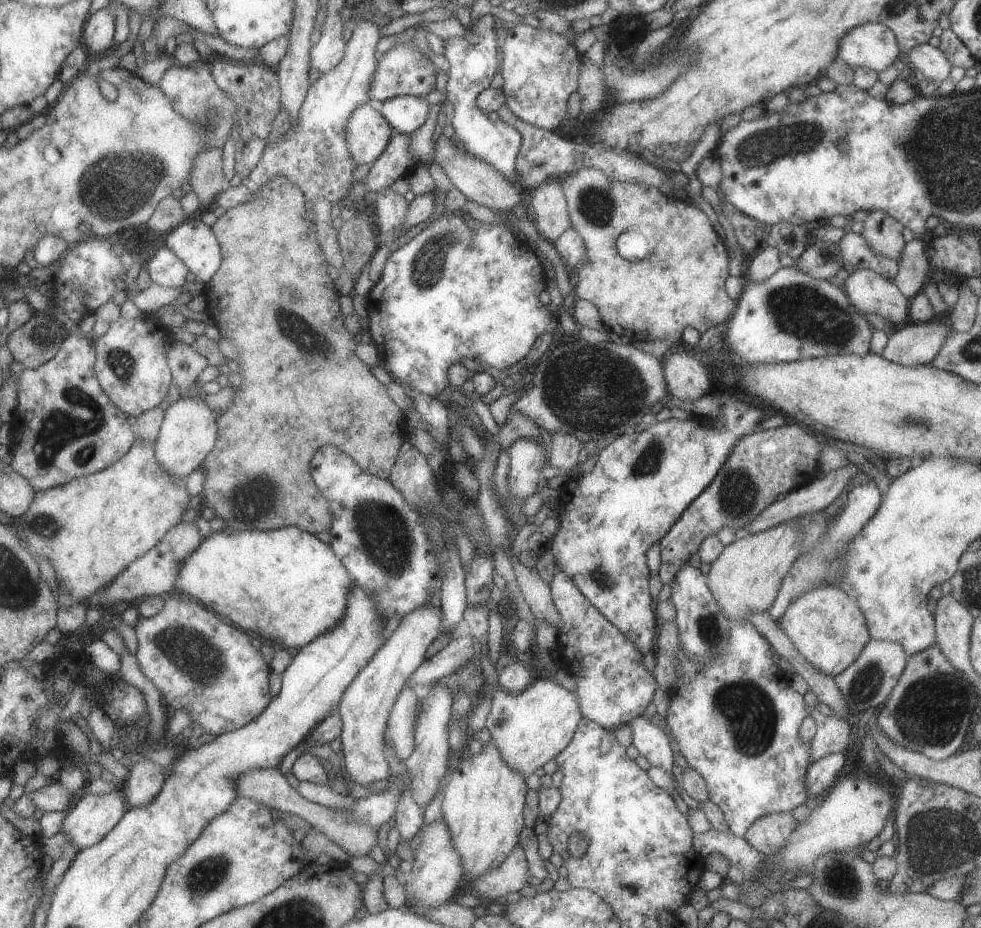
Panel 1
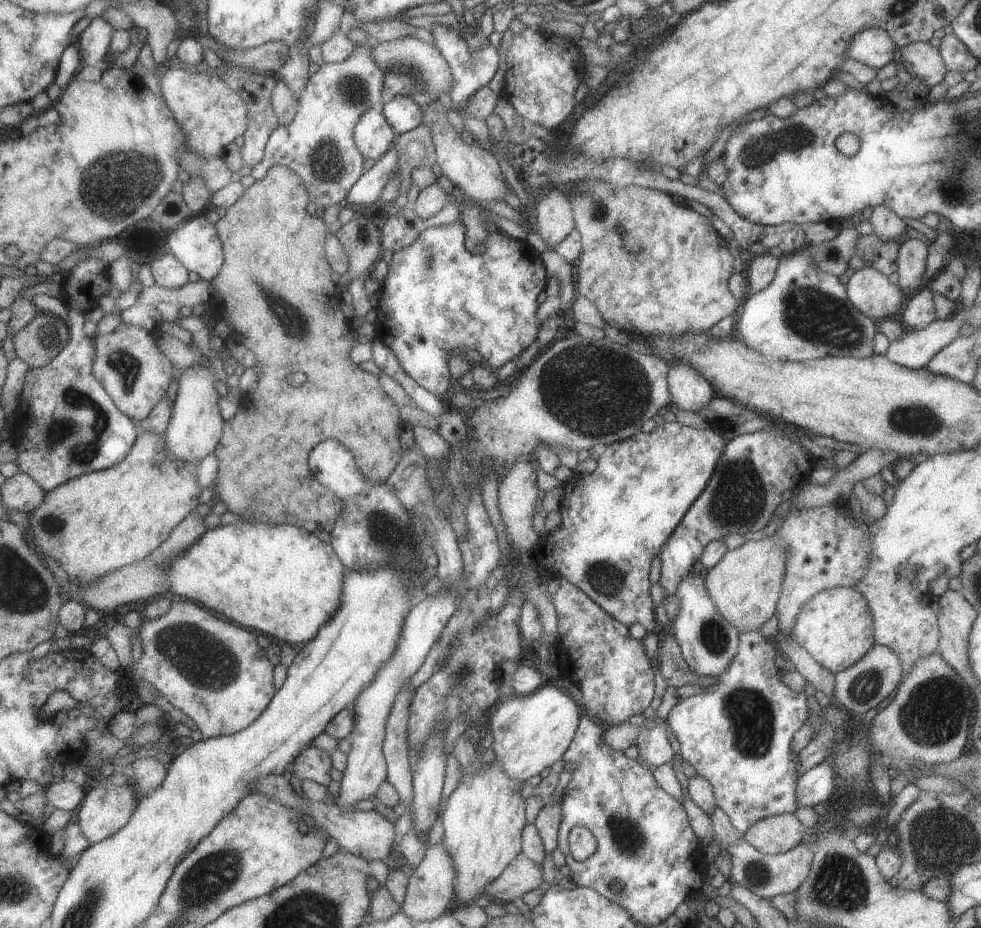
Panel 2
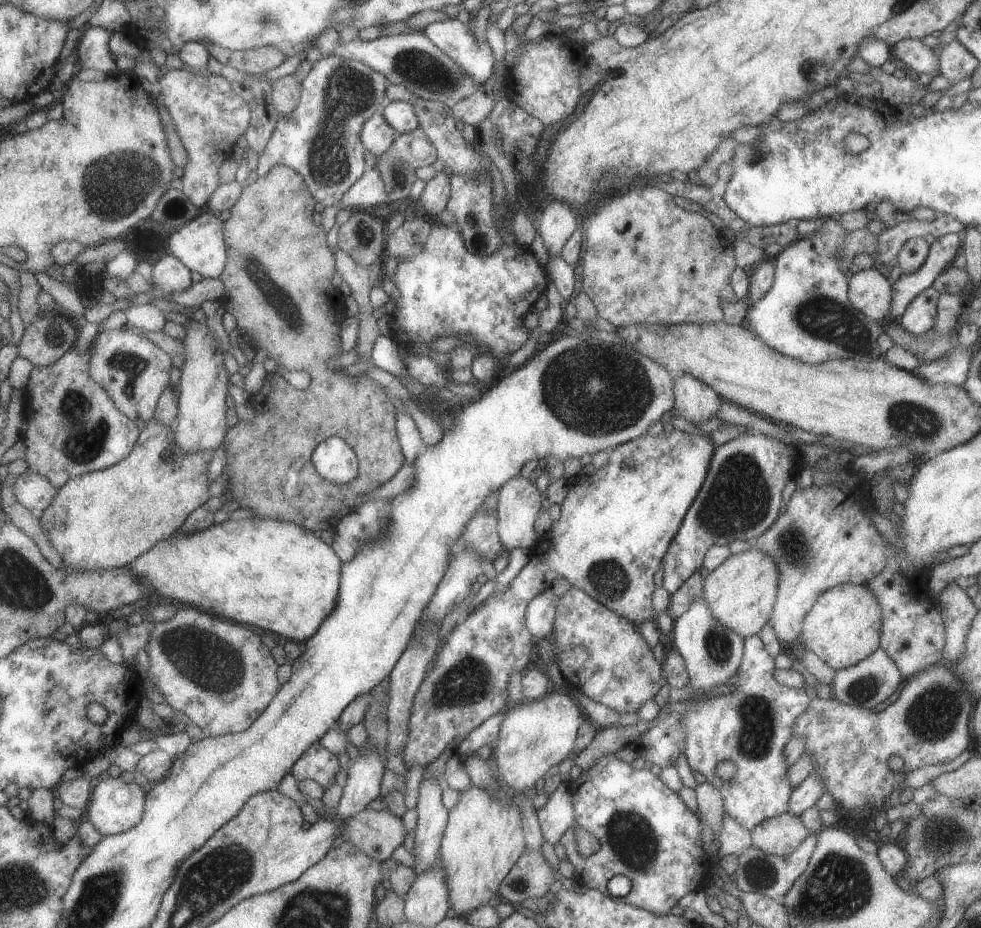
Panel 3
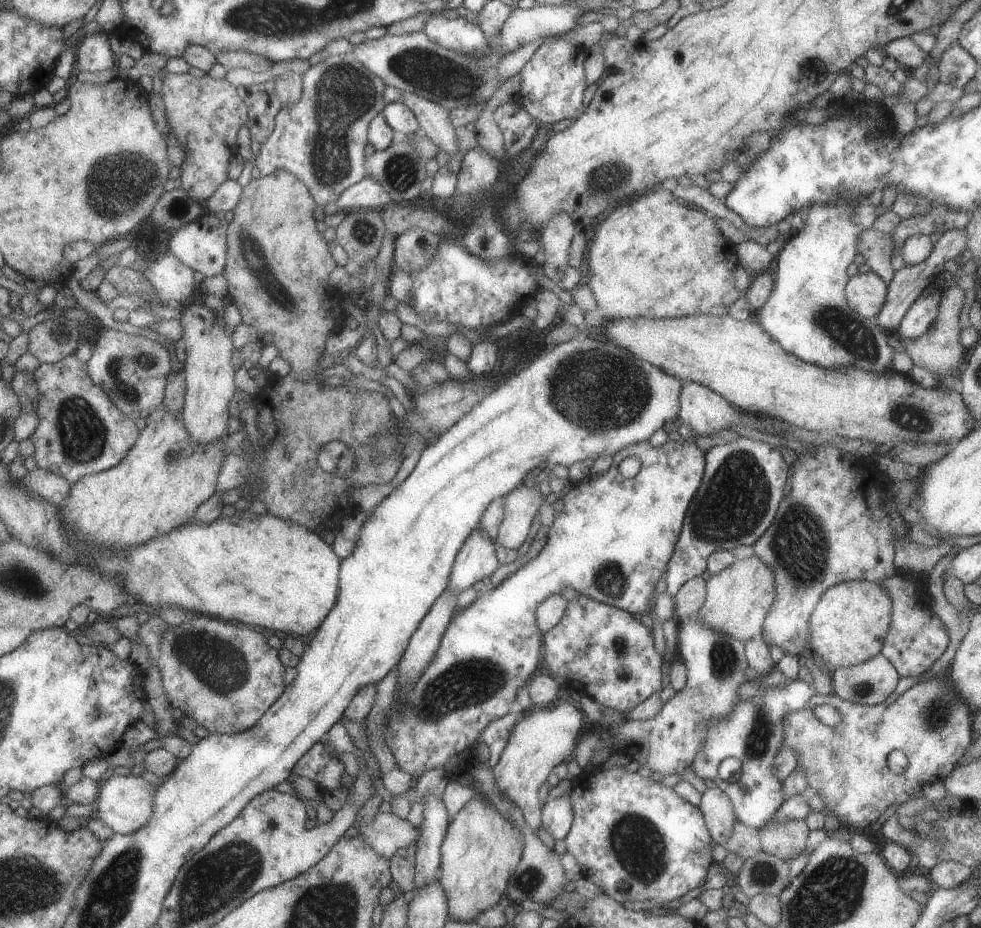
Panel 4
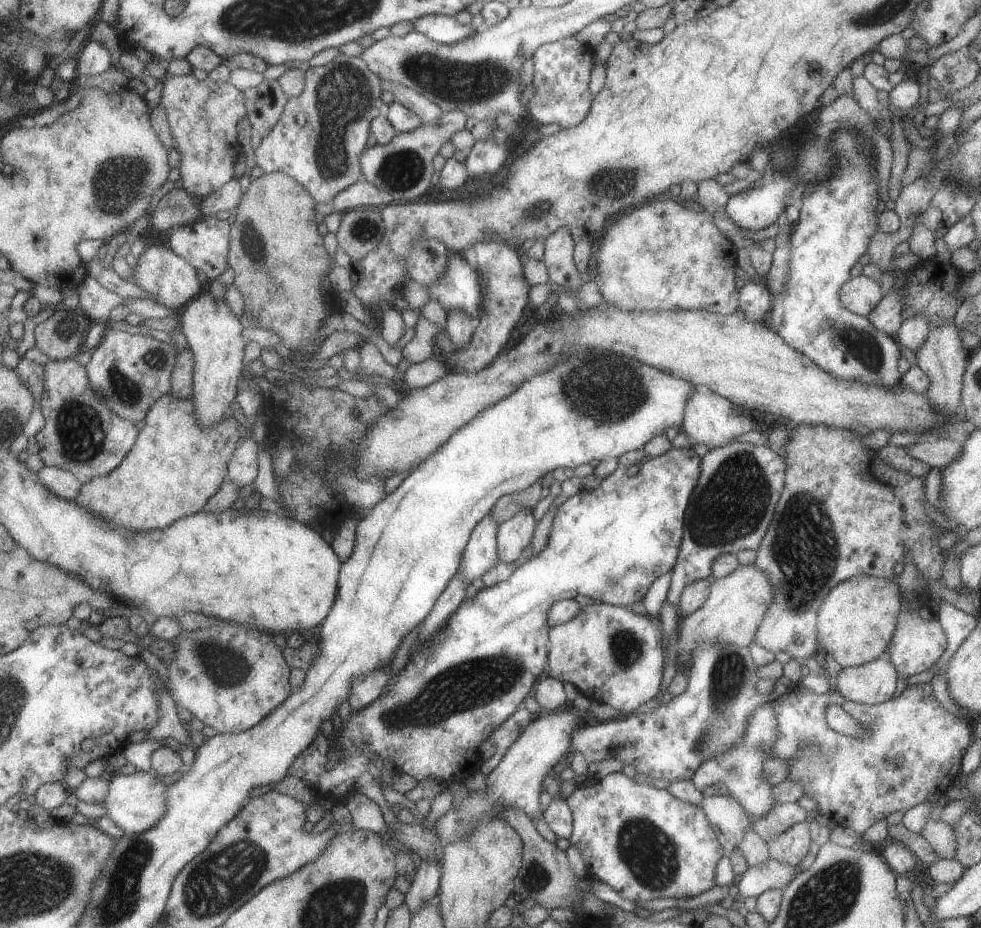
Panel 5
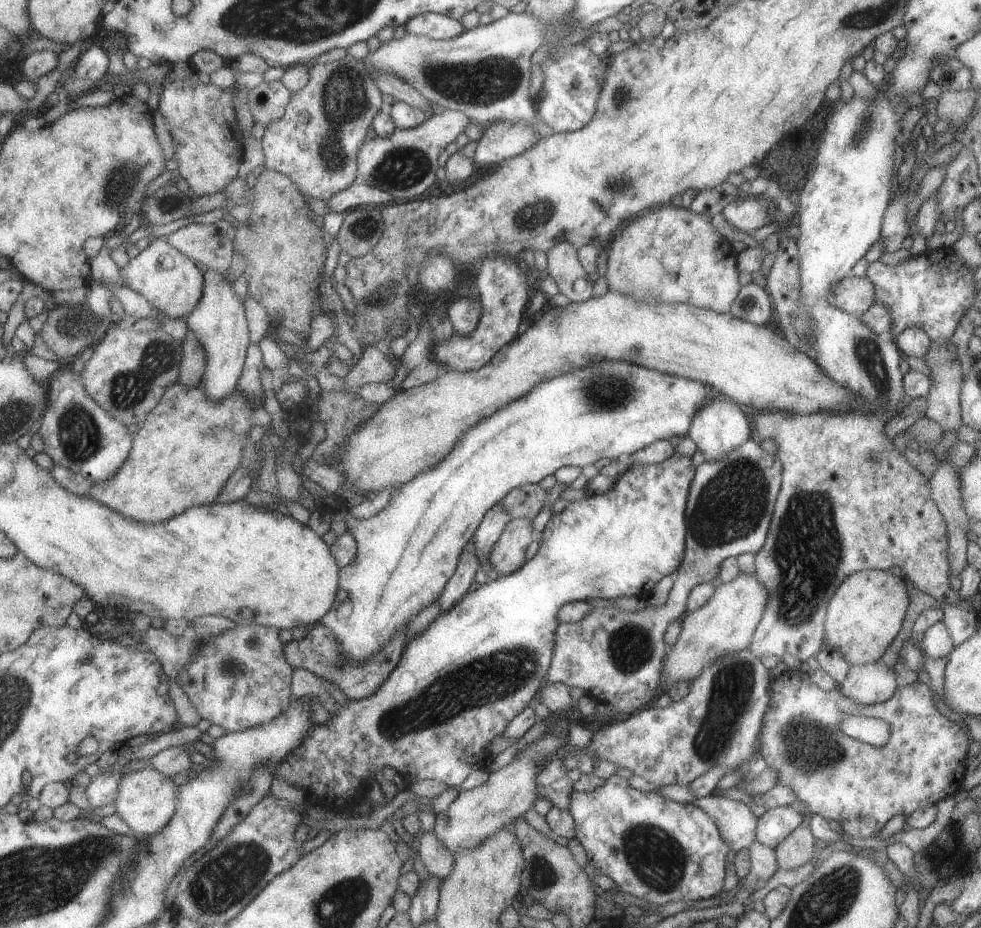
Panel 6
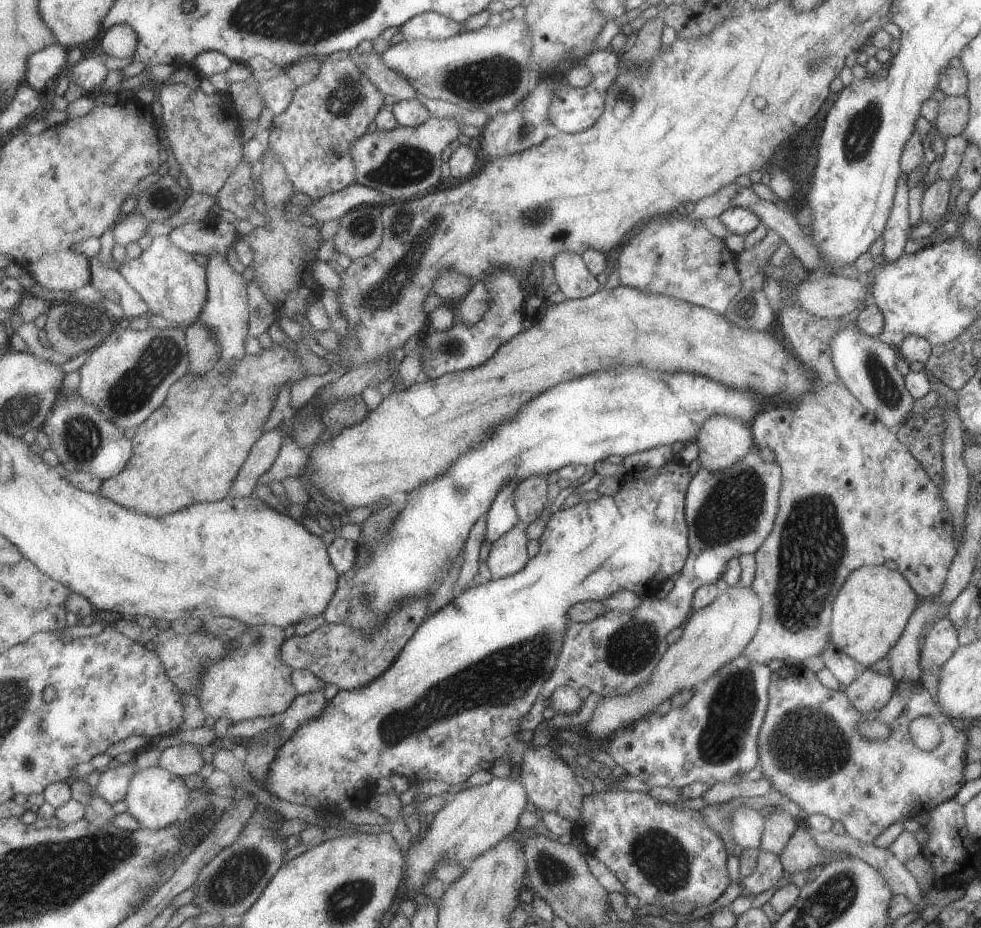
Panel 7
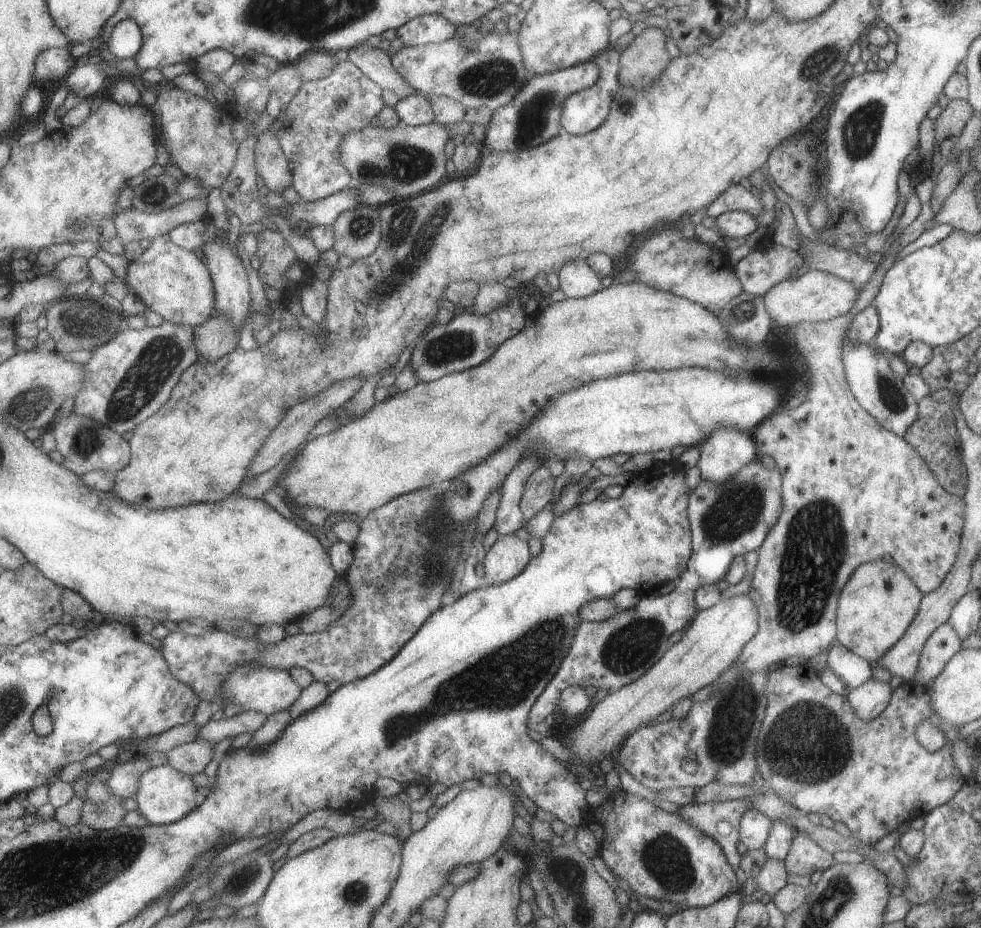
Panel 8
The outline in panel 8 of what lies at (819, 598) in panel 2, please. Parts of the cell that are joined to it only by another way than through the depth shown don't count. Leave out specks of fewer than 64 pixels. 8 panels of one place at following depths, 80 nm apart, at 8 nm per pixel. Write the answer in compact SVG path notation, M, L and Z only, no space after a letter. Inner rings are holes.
M877 559L856 566L839 596L835 642L870 664L876 662L903 636L923 595L895 563Z

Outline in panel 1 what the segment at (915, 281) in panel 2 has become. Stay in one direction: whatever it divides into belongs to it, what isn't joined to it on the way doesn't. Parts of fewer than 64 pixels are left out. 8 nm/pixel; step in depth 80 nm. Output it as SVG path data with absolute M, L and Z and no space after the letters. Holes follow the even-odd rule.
M916 237L907 242L902 249L902 252L898 257L898 272L894 277L894 284L903 296L910 300L913 296L916 296L925 286L927 280L929 280L928 269L931 268L926 258L926 243L922 239Z

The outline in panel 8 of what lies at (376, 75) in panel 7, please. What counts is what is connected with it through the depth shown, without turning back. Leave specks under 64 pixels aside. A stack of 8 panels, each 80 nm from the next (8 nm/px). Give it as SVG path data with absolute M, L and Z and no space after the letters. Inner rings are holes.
M363 42L361 46L348 52L348 59L355 63L375 84L383 90L391 90L400 98L417 94L412 85L395 68L393 59L387 51Z

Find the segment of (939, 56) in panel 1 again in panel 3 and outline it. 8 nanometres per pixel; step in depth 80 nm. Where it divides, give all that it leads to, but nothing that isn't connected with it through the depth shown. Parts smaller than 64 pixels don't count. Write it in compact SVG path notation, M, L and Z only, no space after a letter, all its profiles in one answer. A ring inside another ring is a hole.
M901 40L891 47L892 60L900 67L909 67L917 75L929 74L931 78L939 75L939 58L933 49L923 45L920 40Z

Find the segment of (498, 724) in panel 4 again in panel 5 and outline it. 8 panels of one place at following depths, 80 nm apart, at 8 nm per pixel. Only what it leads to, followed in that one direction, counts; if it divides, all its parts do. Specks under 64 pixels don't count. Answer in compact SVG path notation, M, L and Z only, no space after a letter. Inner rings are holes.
M521 708L513 714L506 722L503 722L493 734L491 740L495 744L495 754L486 762L483 763L481 771L489 776L491 772L503 761L505 754L509 748L515 744L515 740L519 738L519 734L523 734L523 728L534 720L535 716L526 709Z

